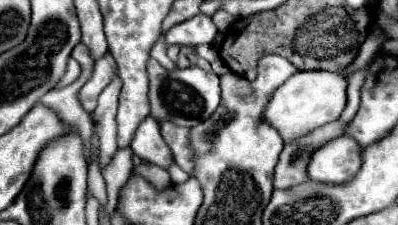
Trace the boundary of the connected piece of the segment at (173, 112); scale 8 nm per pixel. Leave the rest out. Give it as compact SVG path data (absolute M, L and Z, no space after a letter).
M155 59L147 61L149 75L149 107L151 117L157 121L173 121L181 127L195 127L205 121L217 109L219 97L219 77L213 71L203 71L199 67L167 71Z

